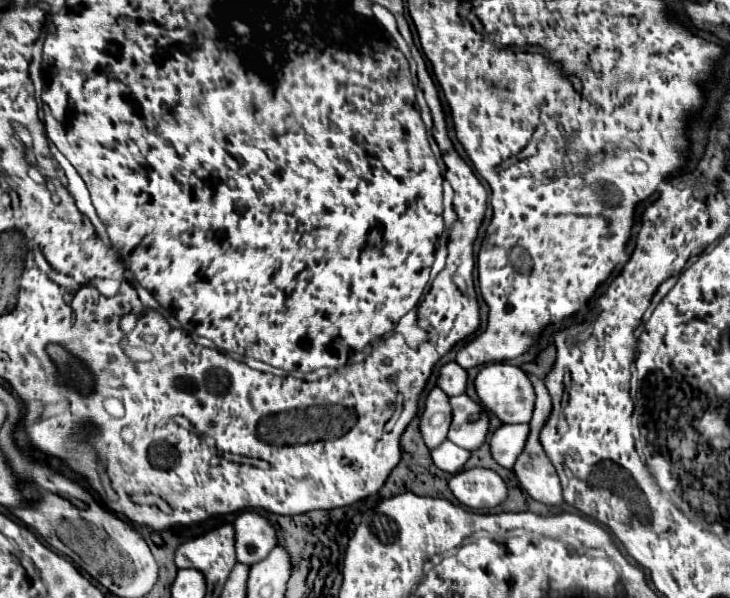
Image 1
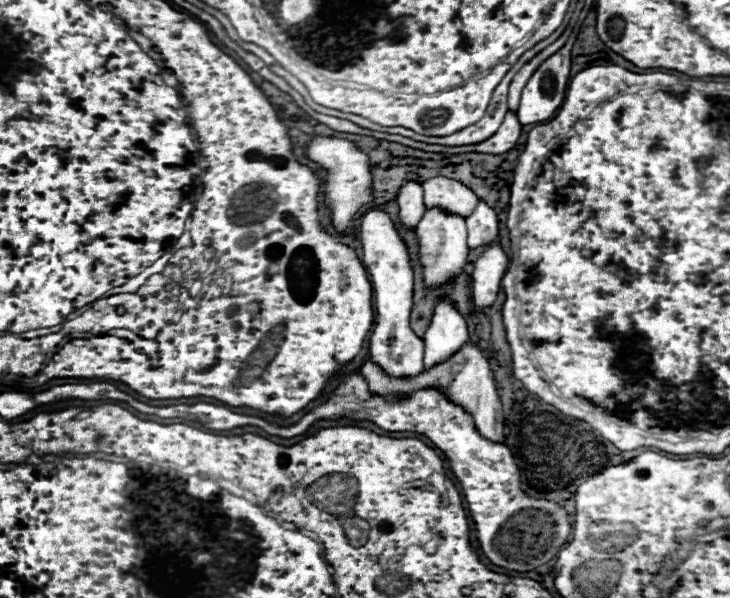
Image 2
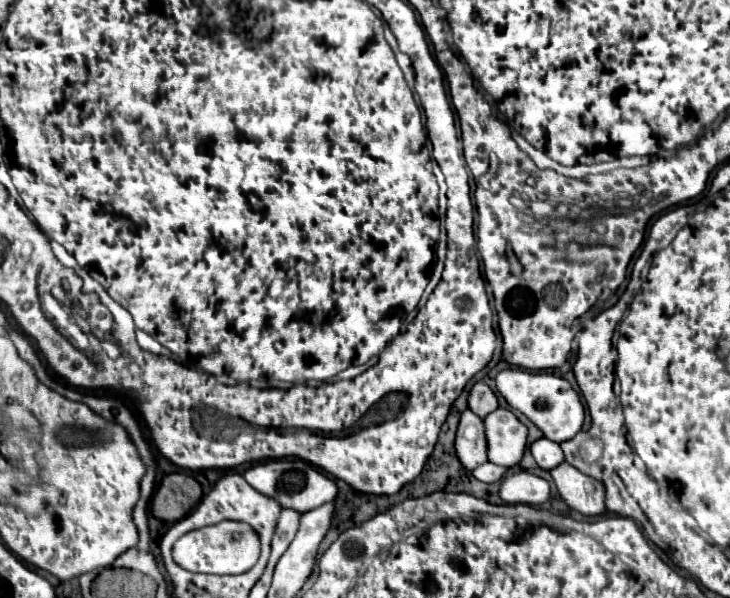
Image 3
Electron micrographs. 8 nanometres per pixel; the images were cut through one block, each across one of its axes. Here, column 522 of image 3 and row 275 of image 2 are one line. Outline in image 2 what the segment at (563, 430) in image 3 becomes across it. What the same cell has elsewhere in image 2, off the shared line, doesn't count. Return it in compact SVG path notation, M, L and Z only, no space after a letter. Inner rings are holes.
M370 210L362 216L360 224L362 240L362 262L370 274L374 286L374 308L376 308L376 328L370 336L370 358L376 360L392 376L416 376L424 356L424 342L410 328L410 312L414 298L414 264L408 254L408 246L400 238L392 218L382 210Z

